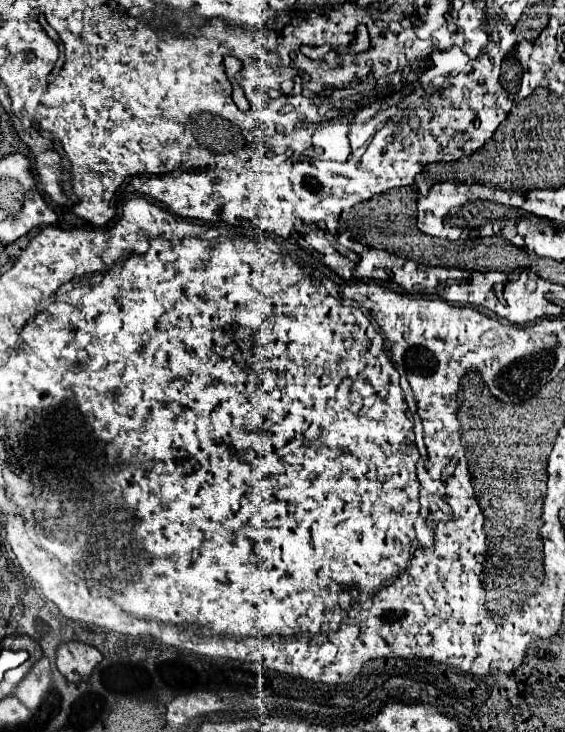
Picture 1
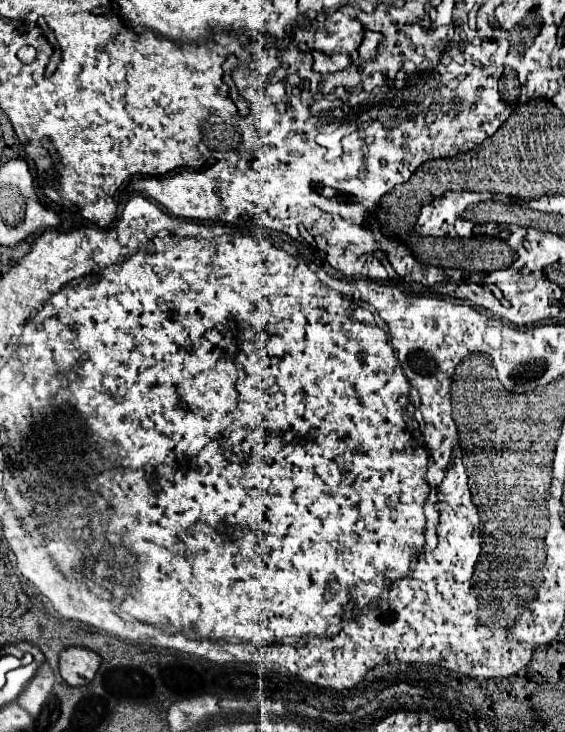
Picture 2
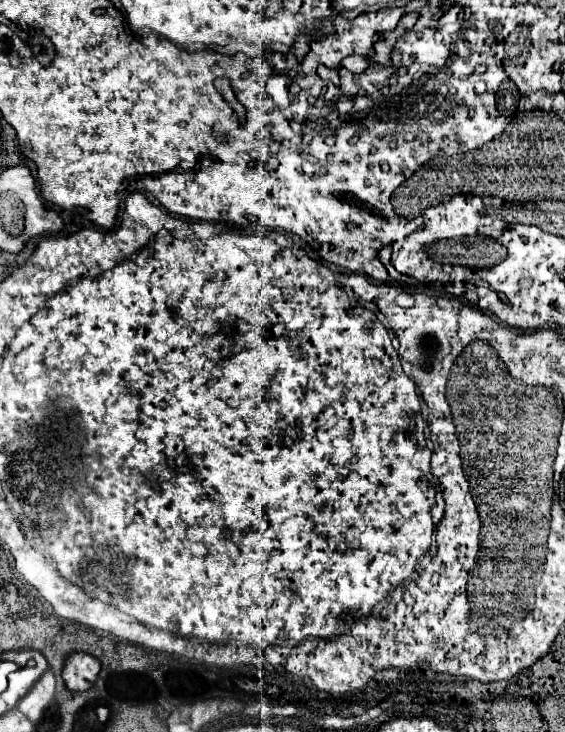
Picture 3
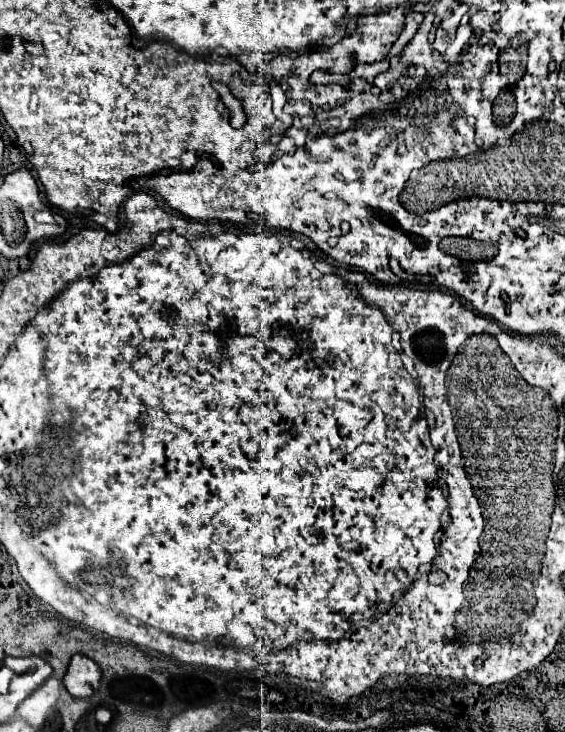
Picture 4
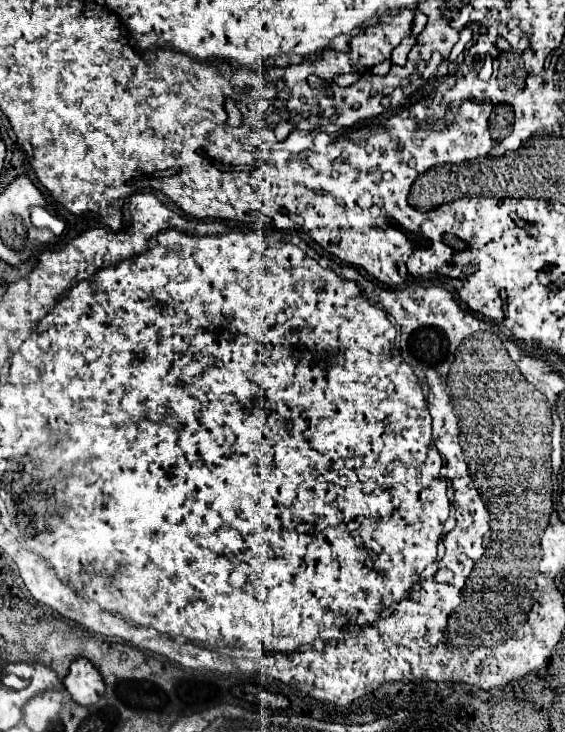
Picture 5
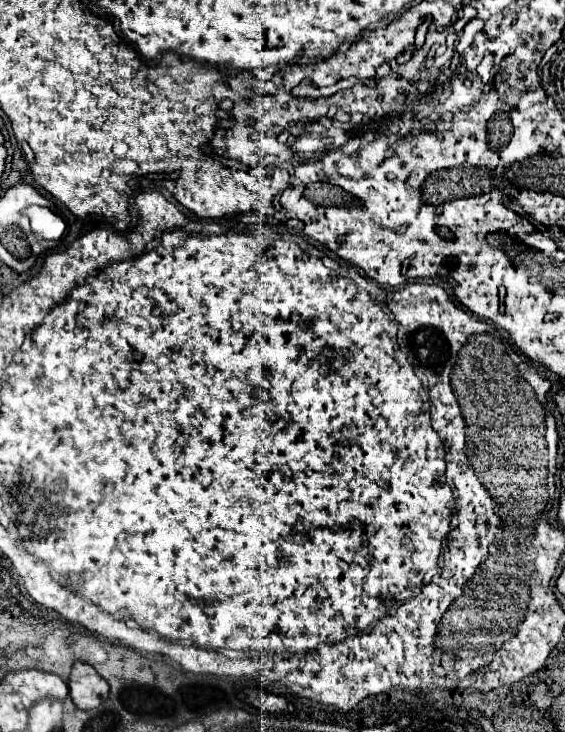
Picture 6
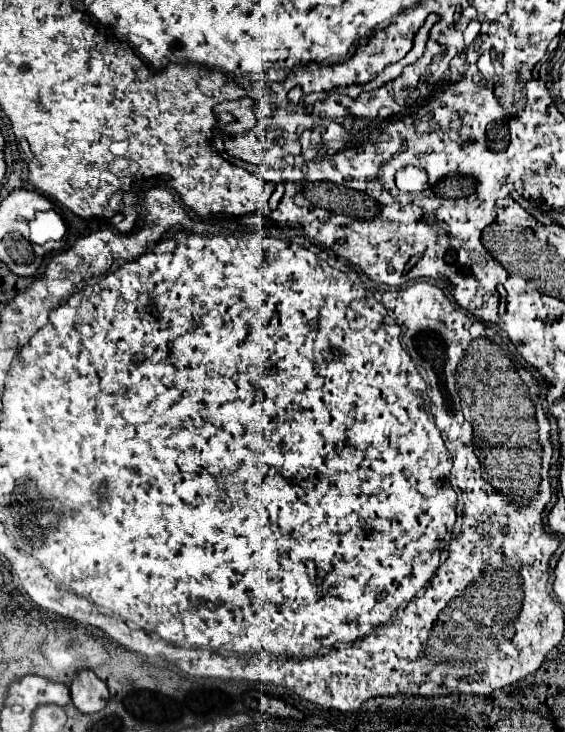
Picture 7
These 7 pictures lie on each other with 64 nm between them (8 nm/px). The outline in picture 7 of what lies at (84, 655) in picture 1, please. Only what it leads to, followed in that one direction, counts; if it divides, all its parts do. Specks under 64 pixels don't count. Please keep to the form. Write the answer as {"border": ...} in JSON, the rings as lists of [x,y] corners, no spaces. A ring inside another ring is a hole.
{"border":[[[80,670],[70,684],[70,696],[74,706],[82,714],[96,714],[104,710],[108,704],[108,688],[106,684],[90,670]]]}

